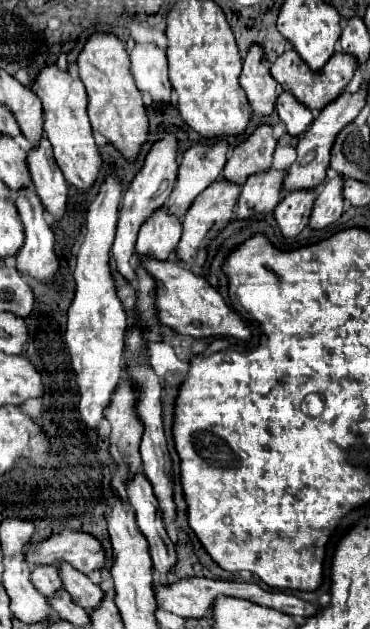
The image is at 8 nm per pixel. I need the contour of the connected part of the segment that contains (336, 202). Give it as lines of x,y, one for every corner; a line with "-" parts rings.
336,176
328,180
326,188
316,196
314,210
310,216
312,228
324,228
332,222
336,222
344,210
344,198
342,198
342,176

